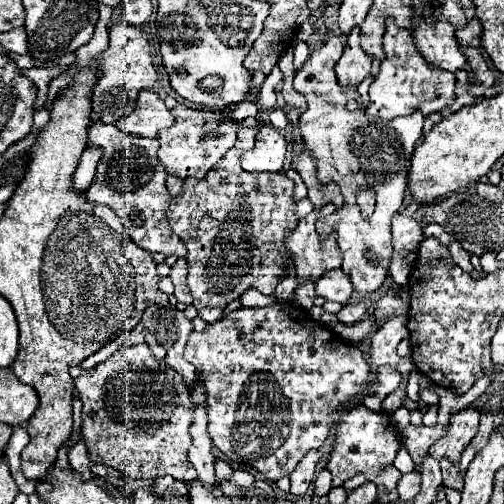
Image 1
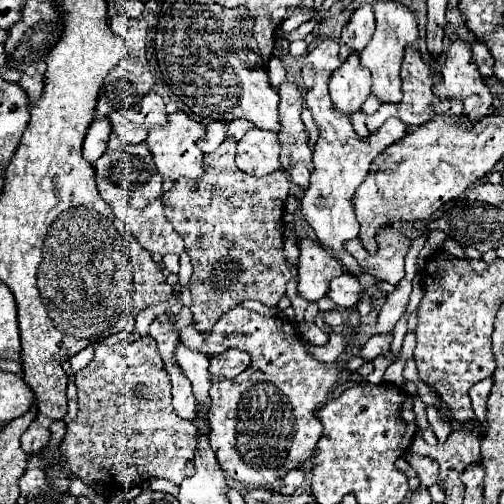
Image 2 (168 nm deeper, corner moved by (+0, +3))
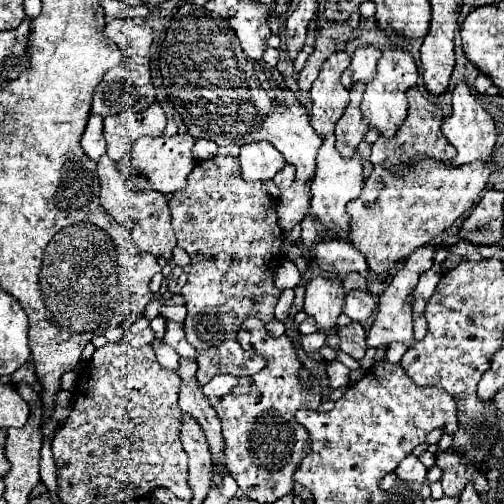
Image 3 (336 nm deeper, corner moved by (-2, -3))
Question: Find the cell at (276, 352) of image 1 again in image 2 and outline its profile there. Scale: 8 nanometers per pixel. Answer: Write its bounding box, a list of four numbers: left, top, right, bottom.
[180,307,342,487]

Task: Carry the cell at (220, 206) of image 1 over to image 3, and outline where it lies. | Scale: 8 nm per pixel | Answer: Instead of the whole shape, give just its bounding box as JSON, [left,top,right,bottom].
[170,157,282,385]

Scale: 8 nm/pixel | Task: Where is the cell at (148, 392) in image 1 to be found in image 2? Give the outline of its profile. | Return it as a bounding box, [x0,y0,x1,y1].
[50,337,196,493]

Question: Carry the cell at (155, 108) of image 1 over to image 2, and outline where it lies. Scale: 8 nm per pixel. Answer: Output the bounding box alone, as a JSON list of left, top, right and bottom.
[110,93,168,145]

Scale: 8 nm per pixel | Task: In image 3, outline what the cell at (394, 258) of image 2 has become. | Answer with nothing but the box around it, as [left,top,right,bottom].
[314,241,366,275]

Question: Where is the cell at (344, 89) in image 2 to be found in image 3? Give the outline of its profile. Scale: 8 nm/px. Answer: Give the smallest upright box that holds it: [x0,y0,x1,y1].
[336,83,368,159]

